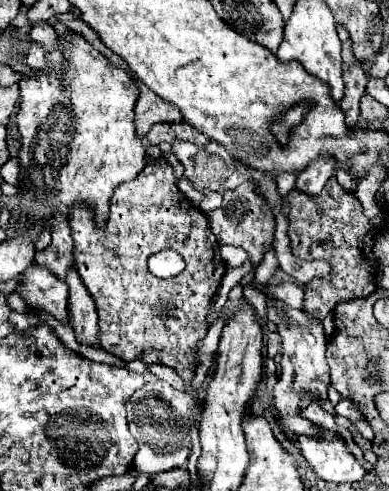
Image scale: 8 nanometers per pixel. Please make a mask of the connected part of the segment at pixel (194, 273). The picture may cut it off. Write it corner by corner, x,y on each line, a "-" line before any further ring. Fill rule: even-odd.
157,157
149,161
149,165
129,183
121,183
113,197
109,217
103,227
97,225
93,209
83,205
73,205
69,211
69,227
71,237
75,241
75,267
93,295
99,313
99,343
111,355
117,355
123,361
139,359
143,363
161,363
173,367
183,379
191,379
197,359
197,341
205,337
207,325
205,317
209,313
211,297
221,285
221,277
225,275
225,263
219,253
217,237
213,235
205,213
201,213
189,199
179,191
177,181
173,177
171,165
-
173,249
185,259
185,269
171,279
157,279
147,269
147,259
151,253

